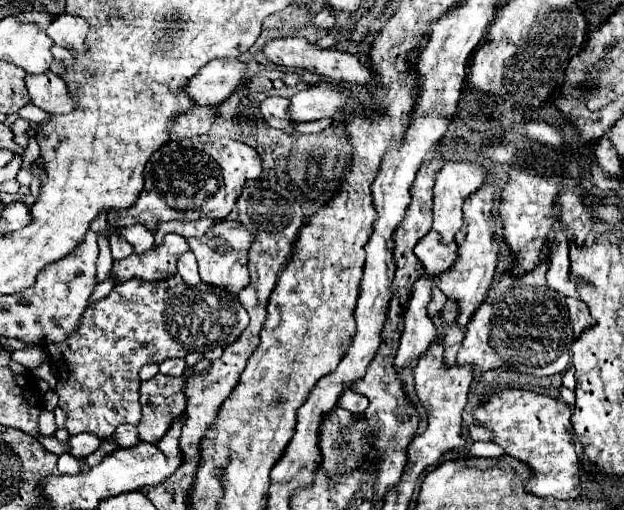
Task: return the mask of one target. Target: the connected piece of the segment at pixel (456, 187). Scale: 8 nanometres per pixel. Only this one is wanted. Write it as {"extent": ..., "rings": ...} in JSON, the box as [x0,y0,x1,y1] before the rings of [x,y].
{"extent":[432,162,484,242],"rings":[[[446,162],[440,174],[436,174],[436,184],[434,184],[434,224],[432,228],[442,236],[442,242],[452,242],[454,234],[462,228],[462,204],[464,200],[476,192],[484,184],[484,174],[478,164],[472,162]]]}

